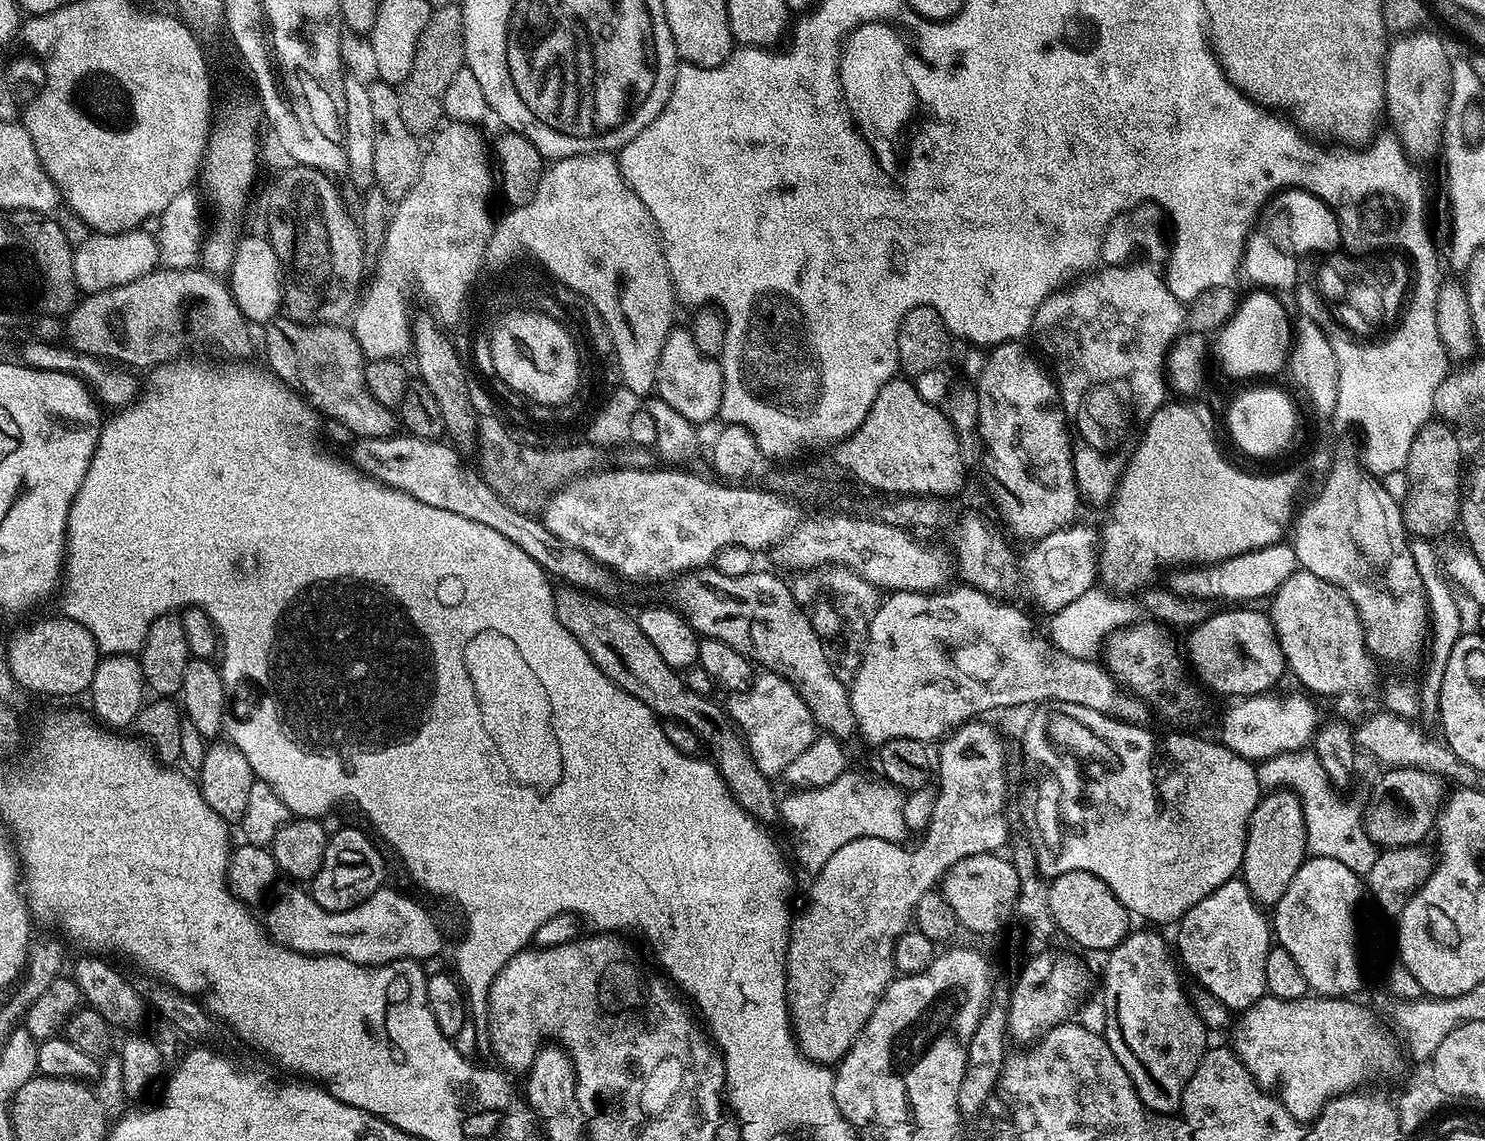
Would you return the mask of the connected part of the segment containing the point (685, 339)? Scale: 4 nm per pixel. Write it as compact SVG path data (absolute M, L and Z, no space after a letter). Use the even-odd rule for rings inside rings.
M673 330L662 346L662 354L656 371L656 387L659 399L665 400L682 418L693 424L703 425L703 420L715 417L720 410L724 397L724 374L721 365L715 359L704 357L694 344L691 331Z

